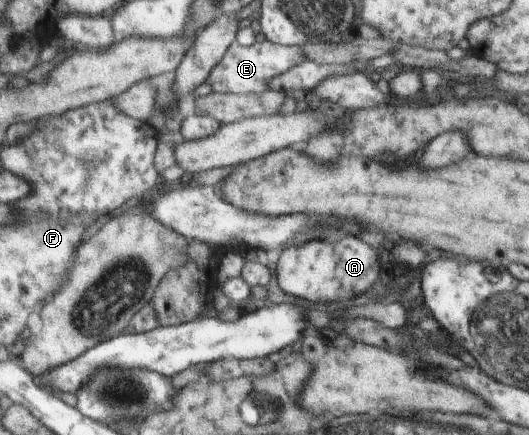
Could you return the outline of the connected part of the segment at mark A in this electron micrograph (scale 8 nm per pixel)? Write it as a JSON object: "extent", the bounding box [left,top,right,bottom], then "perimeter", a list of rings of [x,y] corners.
{"extent":[277,236,380,305],"perimeter":[[[356,236],[340,240],[314,240],[302,246],[290,246],[280,253],[277,276],[280,287],[292,296],[320,305],[334,300],[347,300],[367,292],[380,274],[376,252]]]}

